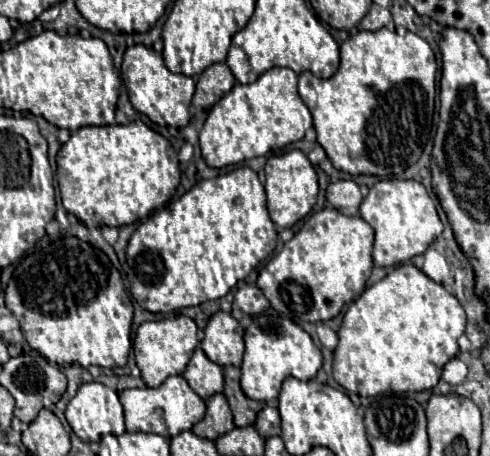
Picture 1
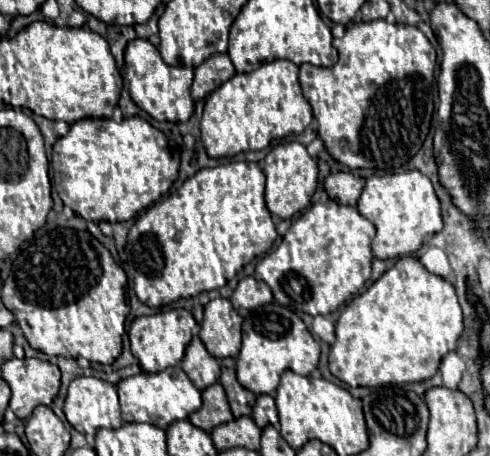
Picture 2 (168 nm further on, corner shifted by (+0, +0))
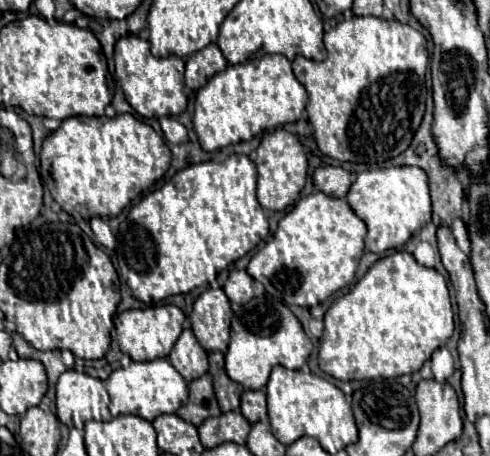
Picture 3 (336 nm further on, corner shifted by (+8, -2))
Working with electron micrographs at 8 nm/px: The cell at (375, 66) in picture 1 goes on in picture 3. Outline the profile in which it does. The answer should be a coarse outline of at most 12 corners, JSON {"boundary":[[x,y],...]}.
{"boundary":[[352,16],[296,56],[320,152],[380,164],[426,109],[426,38]]}

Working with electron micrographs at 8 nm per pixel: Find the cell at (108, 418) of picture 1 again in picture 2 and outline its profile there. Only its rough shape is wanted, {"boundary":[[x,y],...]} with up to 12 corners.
{"boundary":[[72,380],[64,404],[82,434],[120,428],[116,386]]}

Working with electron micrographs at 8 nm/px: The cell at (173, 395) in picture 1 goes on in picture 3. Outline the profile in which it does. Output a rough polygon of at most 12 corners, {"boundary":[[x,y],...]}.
{"boundary":[[166,358],[132,360],[106,378],[112,416],[150,422],[188,400]]}

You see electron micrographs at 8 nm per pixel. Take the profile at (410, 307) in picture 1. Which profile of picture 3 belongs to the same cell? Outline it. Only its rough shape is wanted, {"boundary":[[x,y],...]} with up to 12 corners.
{"boundary":[[410,252],[326,310],[320,370],[418,372],[452,336],[444,276]]}

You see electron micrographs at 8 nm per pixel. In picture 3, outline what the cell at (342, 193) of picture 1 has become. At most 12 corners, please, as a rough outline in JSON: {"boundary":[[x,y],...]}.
{"boundary":[[342,166],[314,170],[314,186],[332,198],[344,198],[352,186]]}

